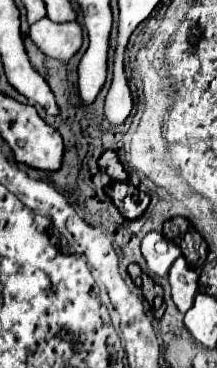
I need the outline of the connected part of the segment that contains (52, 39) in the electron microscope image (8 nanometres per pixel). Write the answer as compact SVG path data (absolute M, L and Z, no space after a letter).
M47 17L31 25L29 37L47 57L63 63L67 63L83 45L79 23L53 23Z

